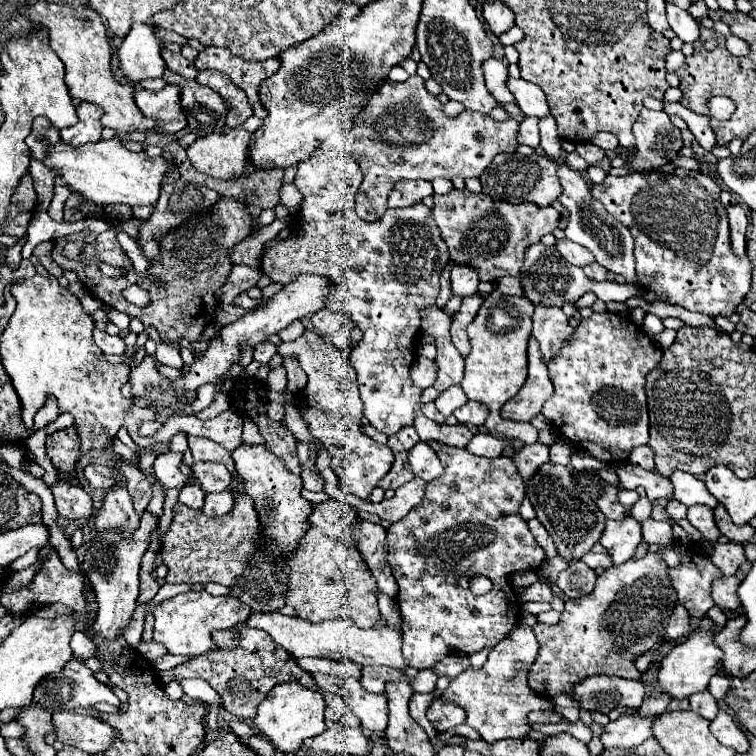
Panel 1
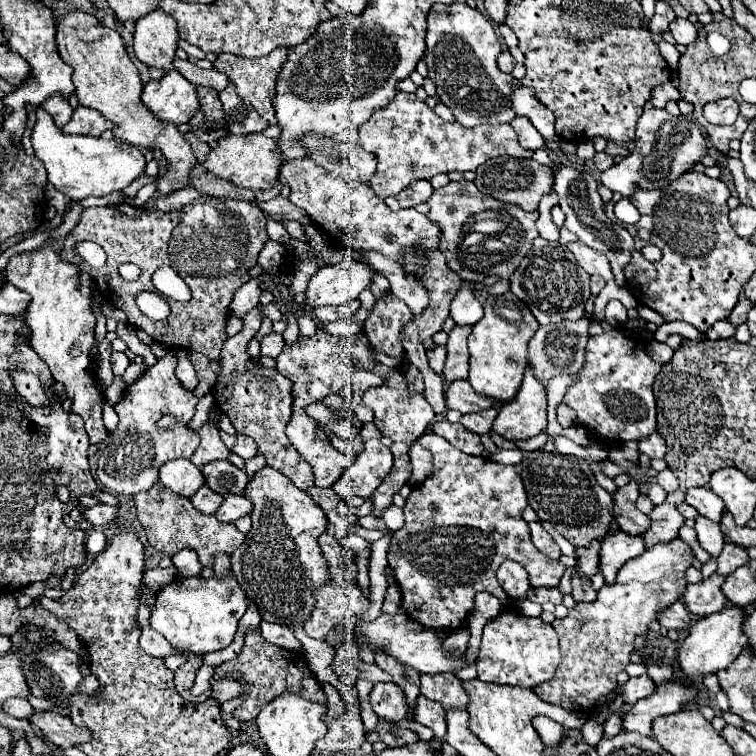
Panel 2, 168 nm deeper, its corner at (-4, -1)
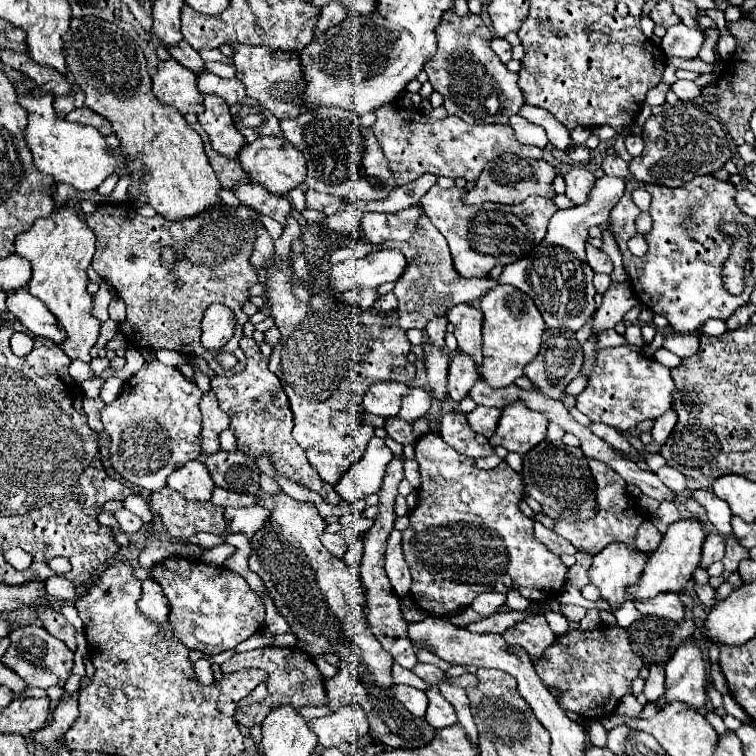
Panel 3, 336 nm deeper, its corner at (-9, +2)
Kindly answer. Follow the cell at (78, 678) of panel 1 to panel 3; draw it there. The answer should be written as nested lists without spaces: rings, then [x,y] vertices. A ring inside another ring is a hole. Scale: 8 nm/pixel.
[[[22,626],[10,632],[10,648],[6,656],[2,658],[2,664],[14,670],[28,686],[38,688],[50,688],[50,686],[64,686],[70,670],[74,666],[74,652],[58,638],[54,638],[50,632],[46,632],[40,626]]]

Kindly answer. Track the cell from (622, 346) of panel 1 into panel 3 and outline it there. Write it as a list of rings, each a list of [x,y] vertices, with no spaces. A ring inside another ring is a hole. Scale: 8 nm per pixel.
[[[618,346],[598,352],[586,390],[576,396],[576,408],[592,422],[604,422],[618,430],[632,430],[638,422],[648,418],[656,420],[670,410],[672,392],[674,380],[670,376],[670,368],[650,356],[630,350],[628,346]]]

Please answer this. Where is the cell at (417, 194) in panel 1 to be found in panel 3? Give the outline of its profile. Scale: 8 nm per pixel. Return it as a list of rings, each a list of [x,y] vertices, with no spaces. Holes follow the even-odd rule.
[[[424,174],[416,182],[408,182],[408,184],[394,188],[394,192],[390,192],[390,196],[386,200],[356,202],[355,207],[362,213],[370,211],[397,213],[398,210],[404,210],[404,208],[418,204],[420,198],[426,194],[426,190],[434,184],[436,184],[436,178],[432,174]]]

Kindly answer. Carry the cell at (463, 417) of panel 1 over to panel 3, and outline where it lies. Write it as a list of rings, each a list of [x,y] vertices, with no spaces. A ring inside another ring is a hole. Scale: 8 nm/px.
[[[478,406],[470,414],[466,414],[470,428],[474,432],[478,432],[478,434],[484,434],[486,438],[490,438],[494,434],[500,416],[502,416],[502,410],[498,410],[498,408],[486,408],[486,406]]]

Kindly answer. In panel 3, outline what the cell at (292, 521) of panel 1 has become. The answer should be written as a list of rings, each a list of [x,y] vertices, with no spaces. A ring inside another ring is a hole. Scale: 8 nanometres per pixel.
[[[260,494],[258,504],[268,508],[272,516],[270,524],[252,540],[250,570],[264,580],[278,612],[290,624],[290,632],[312,654],[334,652],[340,658],[338,674],[324,684],[328,706],[338,710],[346,704],[360,704],[370,722],[372,740],[388,748],[422,748],[430,744],[436,730],[424,718],[410,714],[392,694],[394,660],[384,652],[366,622],[360,572],[322,546],[320,534],[326,522],[316,506],[296,502],[286,494]]]

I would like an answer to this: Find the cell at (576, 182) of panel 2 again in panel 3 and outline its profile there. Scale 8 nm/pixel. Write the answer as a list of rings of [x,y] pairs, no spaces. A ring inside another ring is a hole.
[[[570,170],[566,176],[566,196],[574,202],[574,204],[584,204],[586,196],[590,194],[590,190],[594,188],[594,174],[588,170]]]

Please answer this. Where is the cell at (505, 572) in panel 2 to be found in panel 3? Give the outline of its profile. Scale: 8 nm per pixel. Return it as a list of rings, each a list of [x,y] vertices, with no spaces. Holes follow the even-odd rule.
[[[508,592],[506,594],[506,608],[510,610],[526,610],[530,606],[530,602],[524,596],[518,596],[518,592]]]

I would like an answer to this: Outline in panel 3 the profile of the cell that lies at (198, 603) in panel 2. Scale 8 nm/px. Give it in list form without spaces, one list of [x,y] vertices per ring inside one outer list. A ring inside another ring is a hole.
[[[172,556],[156,562],[148,576],[156,580],[170,600],[168,620],[174,634],[186,648],[200,650],[204,654],[220,654],[236,648],[252,634],[264,628],[264,600],[256,594],[248,582],[222,566],[210,566],[200,560],[188,560]]]

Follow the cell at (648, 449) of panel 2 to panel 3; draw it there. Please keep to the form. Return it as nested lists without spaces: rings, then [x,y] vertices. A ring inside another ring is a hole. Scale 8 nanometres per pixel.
[[[674,410],[664,412],[664,416],[660,416],[660,418],[656,420],[654,428],[652,428],[652,438],[654,438],[654,442],[664,444],[664,442],[666,442],[666,438],[670,436],[670,432],[674,430],[676,422],[678,422],[678,414],[676,414]]]

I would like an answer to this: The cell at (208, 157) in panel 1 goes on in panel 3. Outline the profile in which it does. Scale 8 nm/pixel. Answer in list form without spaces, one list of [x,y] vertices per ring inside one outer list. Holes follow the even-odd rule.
[[[260,136],[254,144],[246,144],[238,156],[242,168],[250,174],[250,180],[260,182],[264,188],[268,188],[274,194],[286,194],[294,190],[304,178],[304,156],[298,148],[294,148],[286,138],[266,138]]]

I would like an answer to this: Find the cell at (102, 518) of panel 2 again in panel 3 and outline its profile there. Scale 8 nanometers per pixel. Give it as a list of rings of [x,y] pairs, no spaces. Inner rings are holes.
[[[126,508],[116,510],[116,518],[120,522],[120,530],[124,530],[126,534],[134,534],[134,532],[138,532],[144,526],[142,520],[138,516],[134,516],[132,512],[128,512]]]

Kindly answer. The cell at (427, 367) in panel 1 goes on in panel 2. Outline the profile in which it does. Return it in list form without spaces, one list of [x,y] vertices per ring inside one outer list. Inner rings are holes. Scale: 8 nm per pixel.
[[[435,347],[431,351],[427,351],[429,357],[429,367],[443,377],[443,365],[445,365],[445,357],[447,357],[447,349],[445,347]]]

